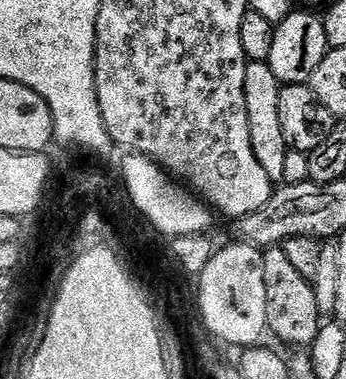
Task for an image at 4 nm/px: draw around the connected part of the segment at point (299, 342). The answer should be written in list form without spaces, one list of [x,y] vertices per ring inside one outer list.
[[[280,248],[267,249],[262,256],[264,268],[264,288],[268,292],[267,331],[275,334],[286,346],[308,348],[320,329],[320,319],[316,308],[316,292],[309,279],[300,276],[288,261],[288,256]]]

